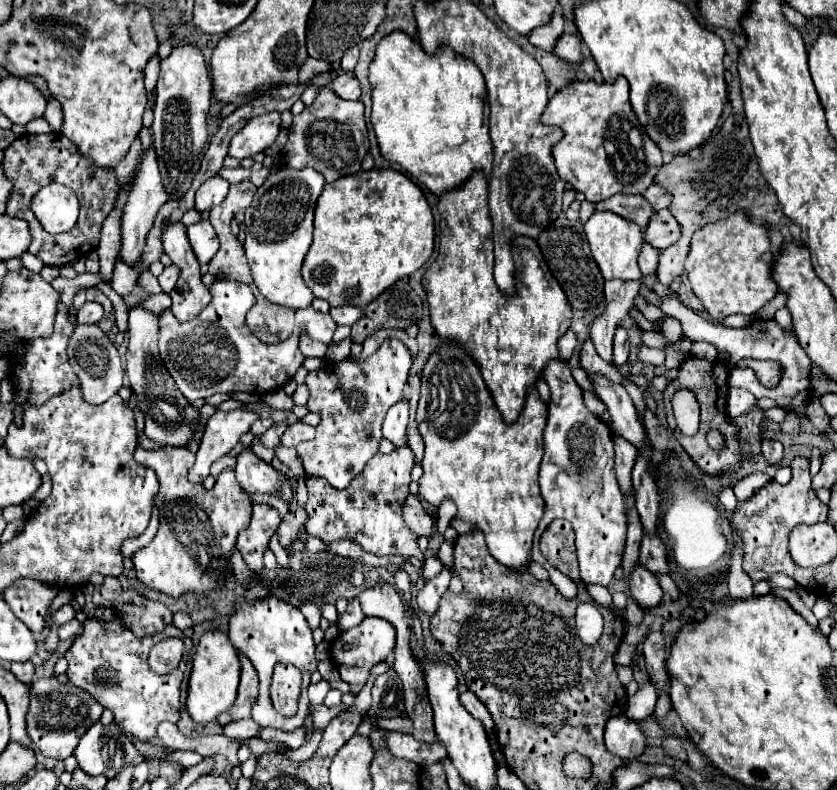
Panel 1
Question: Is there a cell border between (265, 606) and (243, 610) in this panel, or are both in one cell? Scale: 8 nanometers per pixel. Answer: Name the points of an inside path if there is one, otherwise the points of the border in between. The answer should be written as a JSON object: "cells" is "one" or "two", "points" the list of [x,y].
{"cells":"one","points":[[253,612]]}

